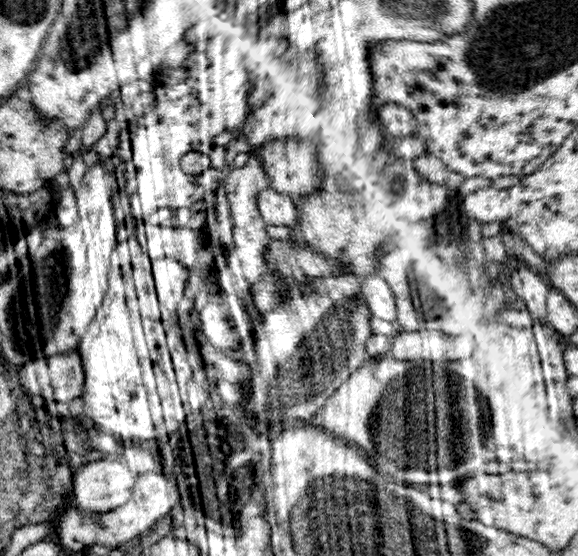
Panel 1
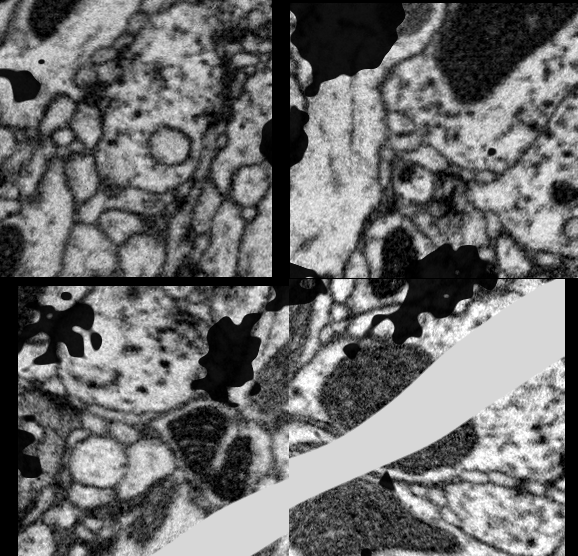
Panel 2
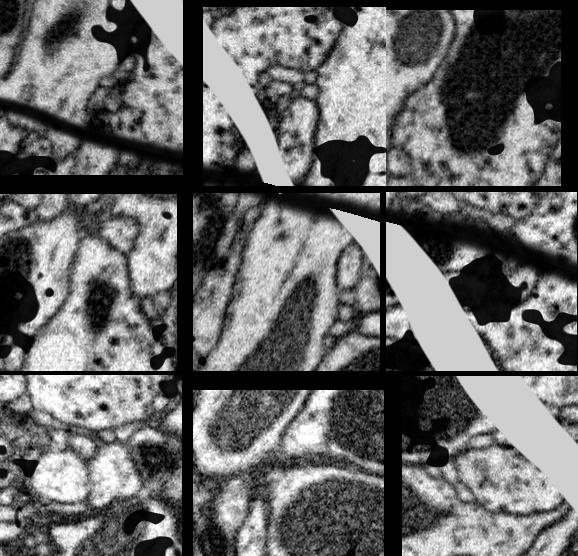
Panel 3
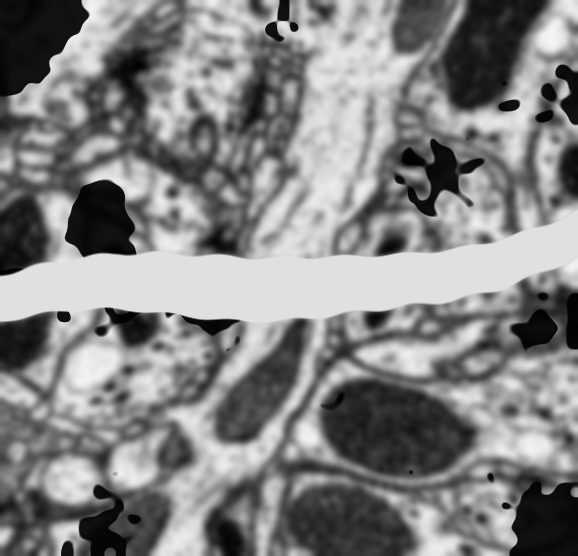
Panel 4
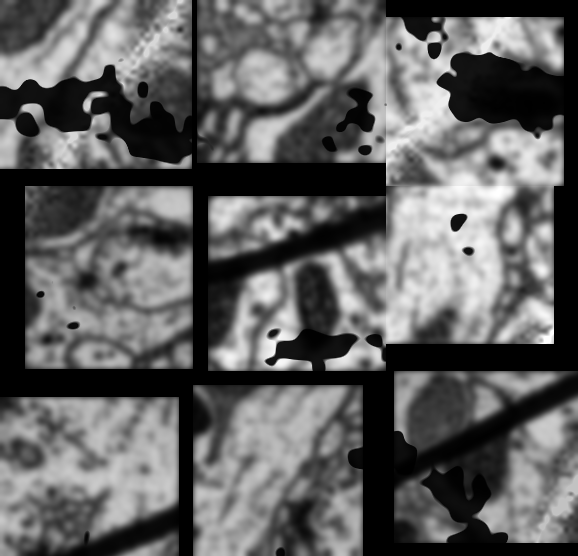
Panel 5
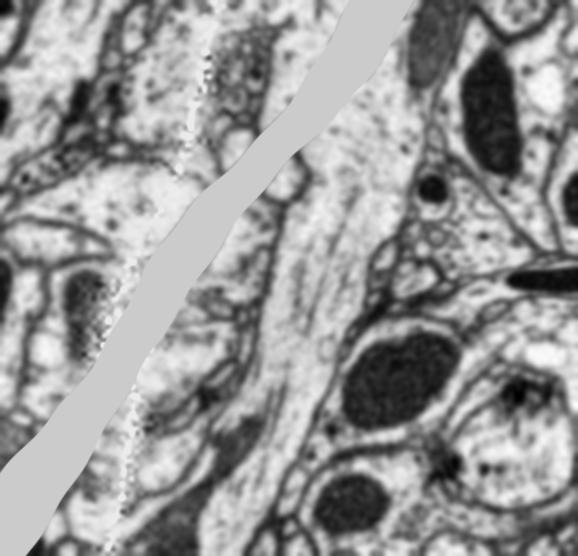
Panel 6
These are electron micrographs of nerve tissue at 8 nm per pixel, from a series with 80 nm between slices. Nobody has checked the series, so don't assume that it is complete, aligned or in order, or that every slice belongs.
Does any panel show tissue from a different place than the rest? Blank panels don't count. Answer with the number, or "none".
none

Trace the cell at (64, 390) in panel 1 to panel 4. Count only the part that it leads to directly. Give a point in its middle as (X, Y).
(4, 386)

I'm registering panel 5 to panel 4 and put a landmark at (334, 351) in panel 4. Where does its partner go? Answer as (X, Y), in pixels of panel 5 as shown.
(515, 290)

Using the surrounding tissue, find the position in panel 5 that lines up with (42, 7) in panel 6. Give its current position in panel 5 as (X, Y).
(231, 420)

